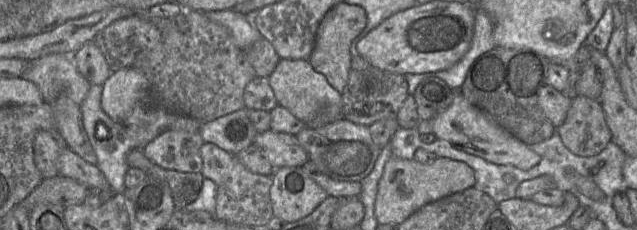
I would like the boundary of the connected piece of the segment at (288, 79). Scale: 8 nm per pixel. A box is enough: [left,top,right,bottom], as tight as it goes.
[269,59,342,124]

